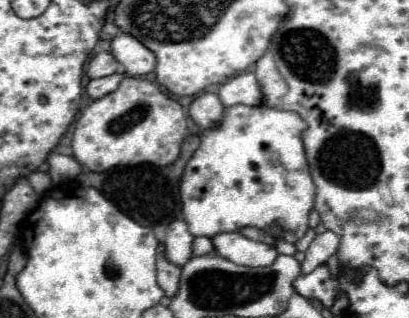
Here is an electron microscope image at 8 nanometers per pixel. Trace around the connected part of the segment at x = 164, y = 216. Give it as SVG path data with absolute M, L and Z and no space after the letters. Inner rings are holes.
M187 136L183 142L181 156L169 164L169 166L153 166L153 164L141 164L133 168L113 168L101 174L95 172L81 172L77 180L83 186L97 186L105 198L109 198L119 210L129 214L135 222L141 222L143 226L155 226L155 224L169 224L177 218L181 218L181 198L179 198L179 180L183 174L185 164L189 162L189 156L199 144L199 136Z

